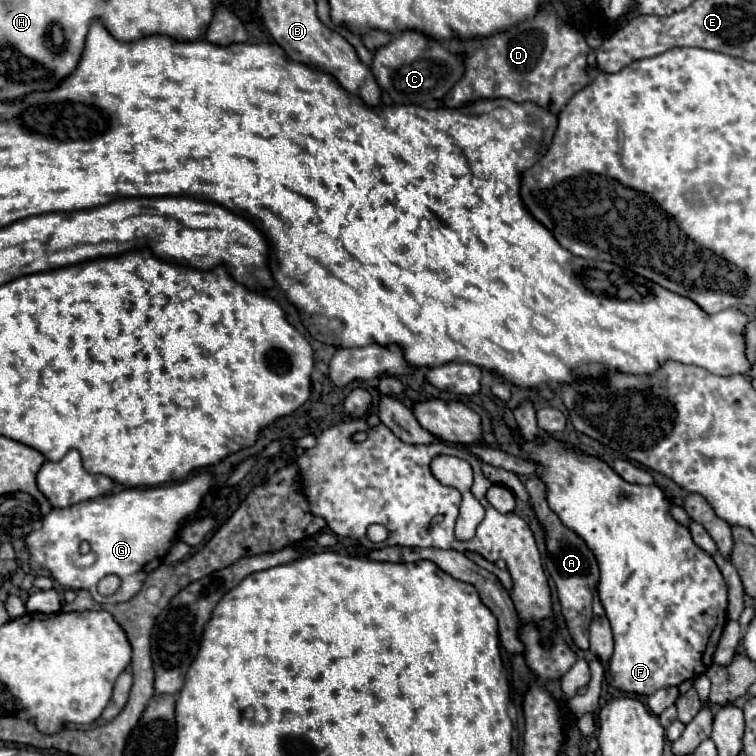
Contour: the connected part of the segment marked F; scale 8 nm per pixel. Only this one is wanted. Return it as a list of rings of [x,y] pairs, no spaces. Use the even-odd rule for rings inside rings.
[[[544,439],[542,445],[524,441],[526,457],[544,461],[544,477],[550,509],[562,523],[584,537],[600,565],[598,595],[614,631],[614,687],[624,693],[652,695],[660,687],[678,687],[686,679],[704,675],[720,635],[728,623],[726,581],[714,563],[690,537],[688,529],[670,515],[670,501],[656,485],[628,485],[604,461],[568,449],[564,443]]]

